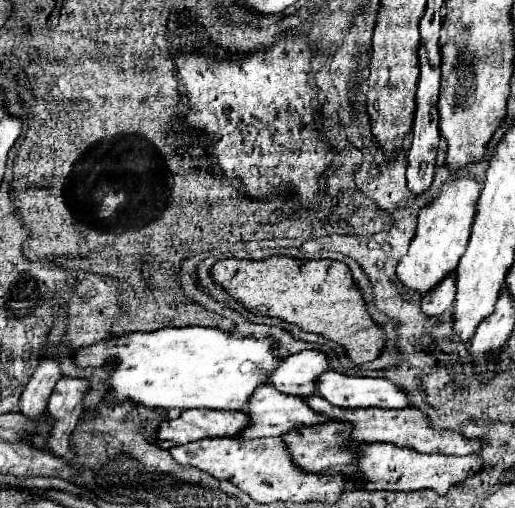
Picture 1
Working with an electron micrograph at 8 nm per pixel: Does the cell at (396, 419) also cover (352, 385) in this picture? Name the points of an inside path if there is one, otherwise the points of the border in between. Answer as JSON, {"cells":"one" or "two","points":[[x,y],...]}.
{"cells":"two","points":[[318,394],[330,402],[330,404],[342,408],[378,407],[381,409],[401,410],[413,407]]}

